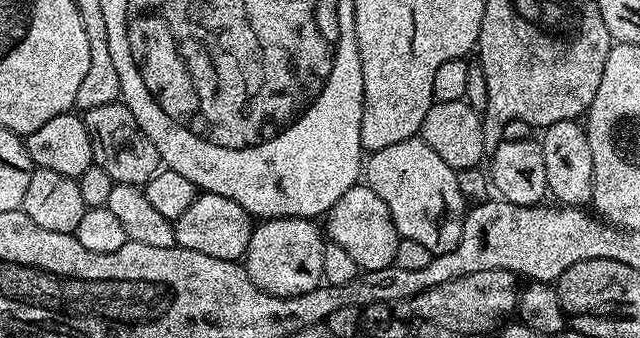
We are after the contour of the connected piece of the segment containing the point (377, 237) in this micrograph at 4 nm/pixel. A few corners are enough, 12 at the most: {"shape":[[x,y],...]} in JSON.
{"shape":[[368,184],[347,188],[323,222],[358,271],[387,268],[398,232]]}

